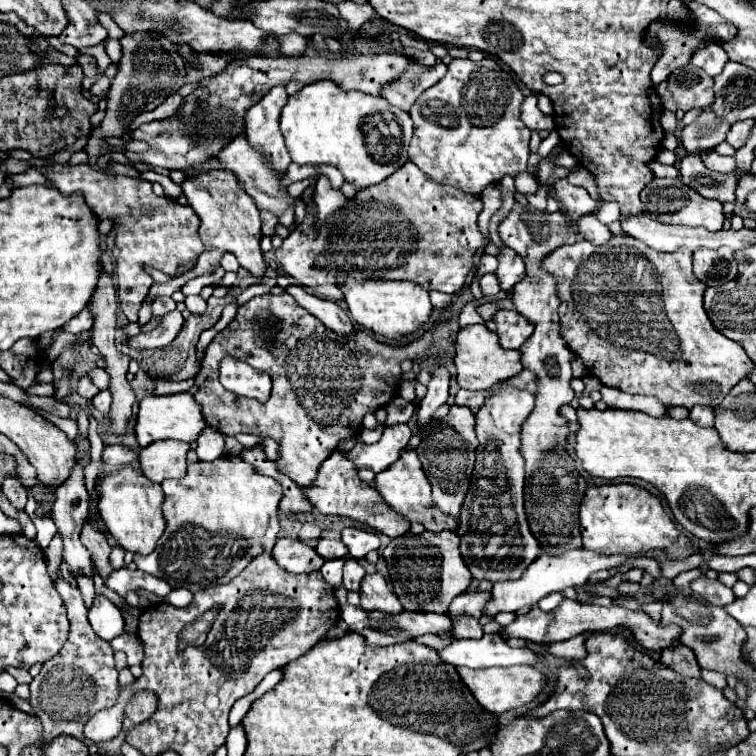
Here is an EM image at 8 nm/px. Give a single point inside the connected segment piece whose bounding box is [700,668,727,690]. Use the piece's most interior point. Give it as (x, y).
(718, 680)

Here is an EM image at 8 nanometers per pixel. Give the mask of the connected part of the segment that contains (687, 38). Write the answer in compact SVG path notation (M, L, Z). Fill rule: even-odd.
M689 3L687 5L693 13L693 25L691 27L681 27L681 25L673 25L673 23L655 23L649 31L647 31L647 41L651 45L657 45L663 49L663 55L659 57L659 61L655 63L653 71L651 71L651 79L653 79L653 85L659 85L661 81L667 81L669 75L679 69L679 67L685 67L689 65L689 59L691 55L699 49L699 47L705 47L707 43L711 41L731 41L735 35L737 35L737 29L733 29L733 25L729 25L729 21L725 21L717 11L705 7L705 5L699 5L699 3Z

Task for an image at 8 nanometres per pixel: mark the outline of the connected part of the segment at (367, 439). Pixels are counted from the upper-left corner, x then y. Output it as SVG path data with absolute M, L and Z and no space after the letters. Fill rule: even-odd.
M380 425L374 430L362 430L356 437L357 441L365 444L376 443L381 438L384 429L385 425Z

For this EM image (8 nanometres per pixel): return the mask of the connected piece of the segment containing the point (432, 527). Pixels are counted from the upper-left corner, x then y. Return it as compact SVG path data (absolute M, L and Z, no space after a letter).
M405 449L399 457L397 463L393 463L387 471L381 471L375 475L375 489L381 493L381 497L387 501L387 505L391 509L395 509L397 513L401 513L403 517L407 517L409 521L417 521L421 523L427 531L431 533L439 533L439 531L457 531L457 517L453 515L445 515L441 513L431 499L431 483L425 477L423 469L421 469L421 461L417 457L415 451Z

